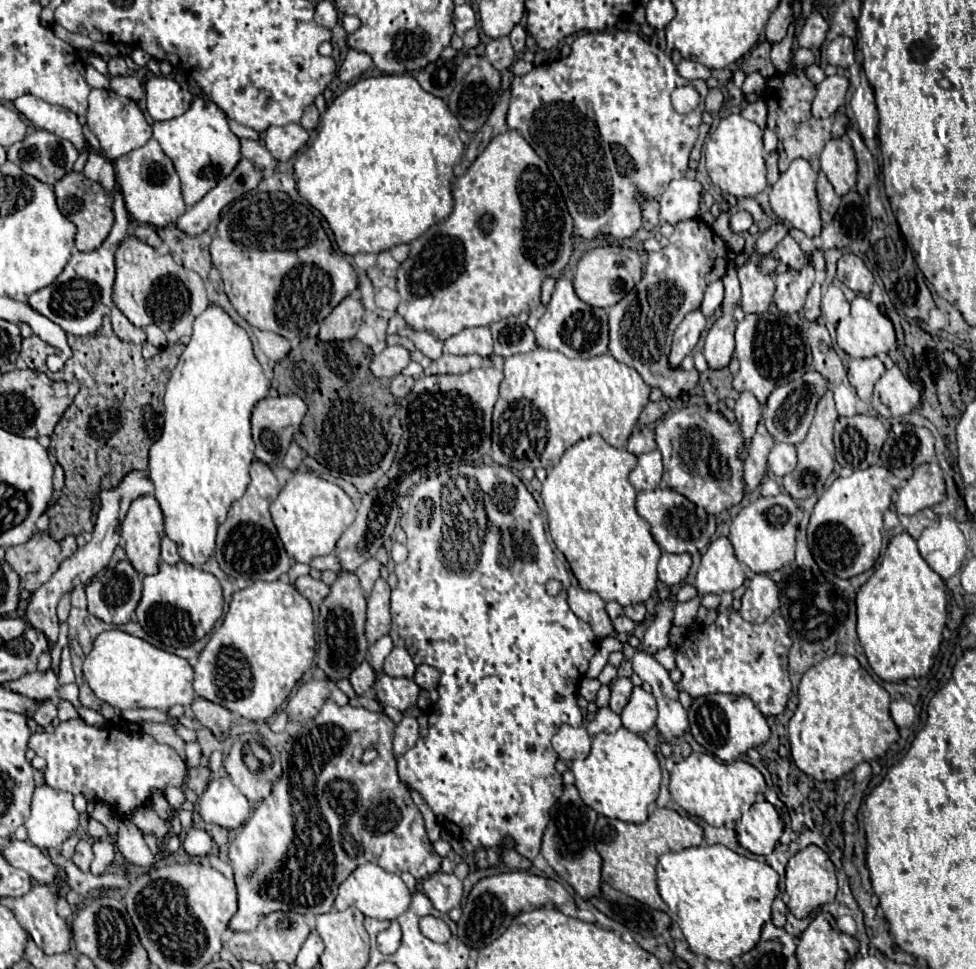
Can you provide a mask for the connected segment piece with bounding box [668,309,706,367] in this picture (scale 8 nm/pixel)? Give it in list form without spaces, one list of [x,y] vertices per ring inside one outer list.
[[[700,309],[688,313],[684,317],[684,321],[678,325],[676,333],[674,333],[674,341],[672,341],[672,351],[670,351],[670,357],[668,357],[668,363],[672,367],[678,367],[680,361],[692,353],[692,349],[696,347],[698,339],[700,339],[700,333],[706,325],[706,319],[704,315],[700,313]]]

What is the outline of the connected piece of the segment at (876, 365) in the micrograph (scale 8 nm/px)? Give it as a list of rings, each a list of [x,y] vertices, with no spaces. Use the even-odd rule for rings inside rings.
[[[878,357],[870,359],[852,359],[848,365],[848,377],[852,387],[858,391],[858,397],[866,403],[872,401],[872,389],[874,383],[884,373],[884,365]]]

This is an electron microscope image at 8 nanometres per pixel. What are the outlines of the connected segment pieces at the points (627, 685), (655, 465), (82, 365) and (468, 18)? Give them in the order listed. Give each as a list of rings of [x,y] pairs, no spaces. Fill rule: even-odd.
[[[628,677],[614,679],[614,683],[612,683],[612,697],[610,697],[610,709],[614,713],[618,713],[618,715],[622,713],[622,709],[626,707],[626,703],[628,703],[628,699],[632,695],[632,689],[634,689],[634,685],[632,685],[632,681]]]
[[[650,451],[638,455],[638,465],[630,471],[630,483],[636,491],[656,489],[662,479],[662,455],[660,451]]]
[[[108,315],[96,335],[68,335],[68,345],[72,349],[72,357],[58,373],[50,373],[46,367],[46,357],[58,351],[40,341],[40,337],[32,335],[24,339],[20,349],[20,359],[30,369],[42,371],[48,377],[60,377],[62,381],[76,381],[80,385],[74,399],[78,411],[64,413],[48,447],[66,473],[66,485],[58,501],[48,509],[50,535],[58,541],[68,535],[76,537],[92,533],[100,503],[98,493],[106,487],[116,487],[132,469],[148,469],[148,451],[160,439],[164,427],[164,387],[180,353],[184,351],[184,345],[176,343],[162,349],[162,353],[152,361],[146,361],[140,345],[126,343],[116,337]]]
[[[458,5],[454,9],[454,27],[456,27],[458,37],[464,37],[468,29],[476,27],[476,13],[470,5]]]

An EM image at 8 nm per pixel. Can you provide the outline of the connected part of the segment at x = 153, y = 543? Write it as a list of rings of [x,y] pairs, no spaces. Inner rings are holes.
[[[142,495],[142,497],[134,499],[130,509],[128,509],[124,523],[121,524],[120,537],[121,541],[126,543],[124,545],[126,555],[128,555],[128,559],[134,565],[136,571],[140,571],[144,575],[152,575],[152,573],[158,571],[162,535],[164,535],[164,515],[162,515],[162,509],[160,509],[156,497]]]

